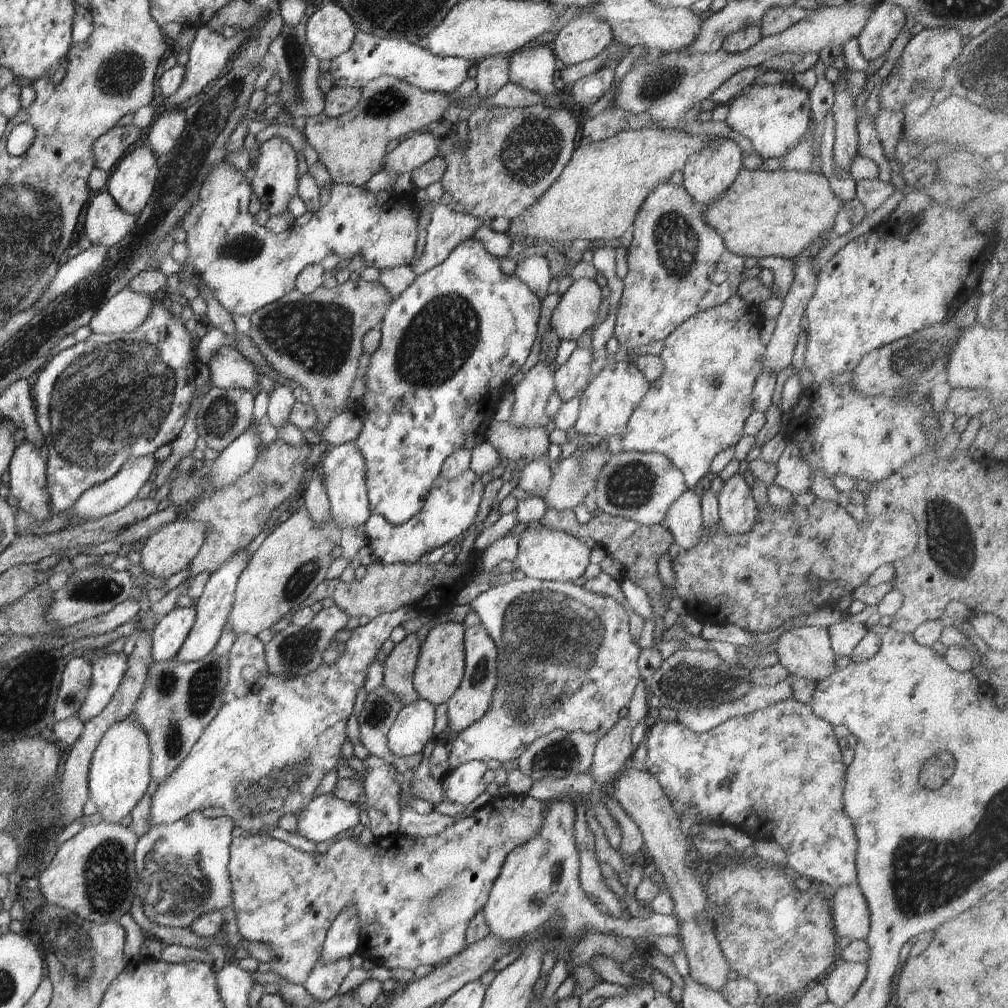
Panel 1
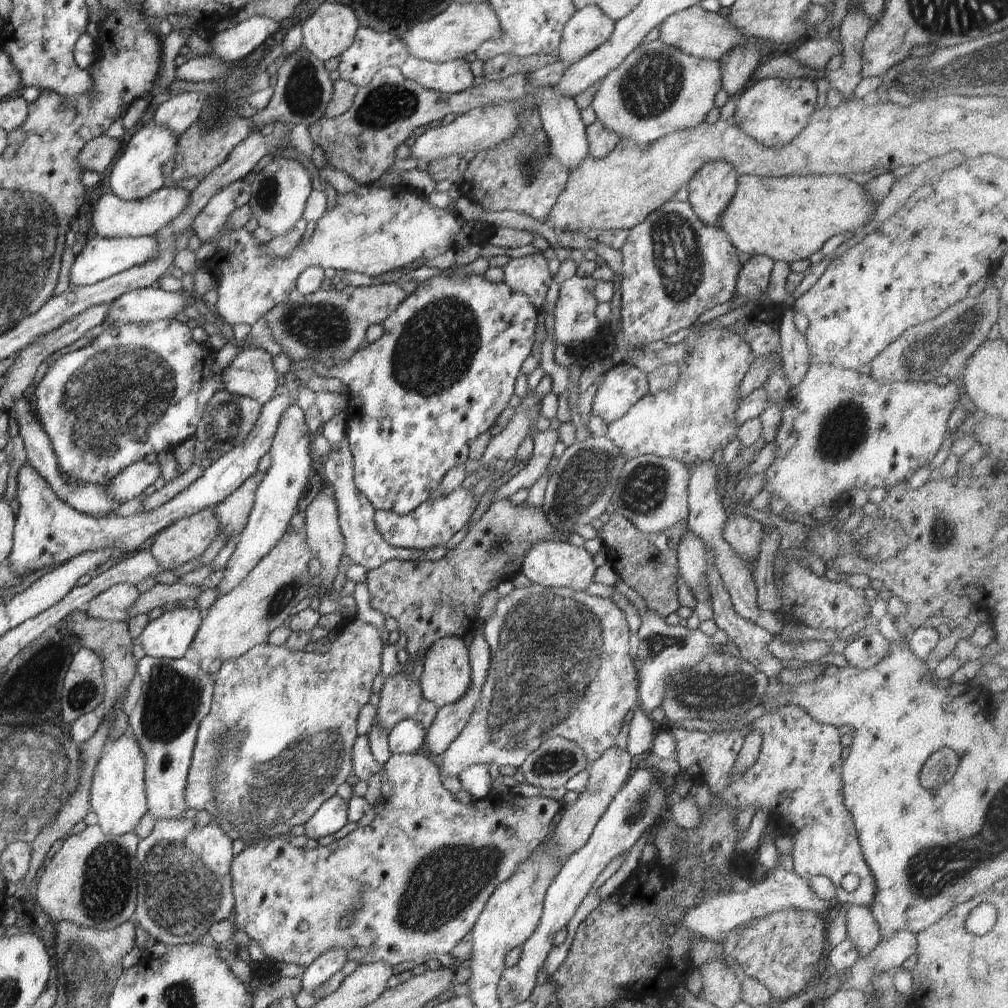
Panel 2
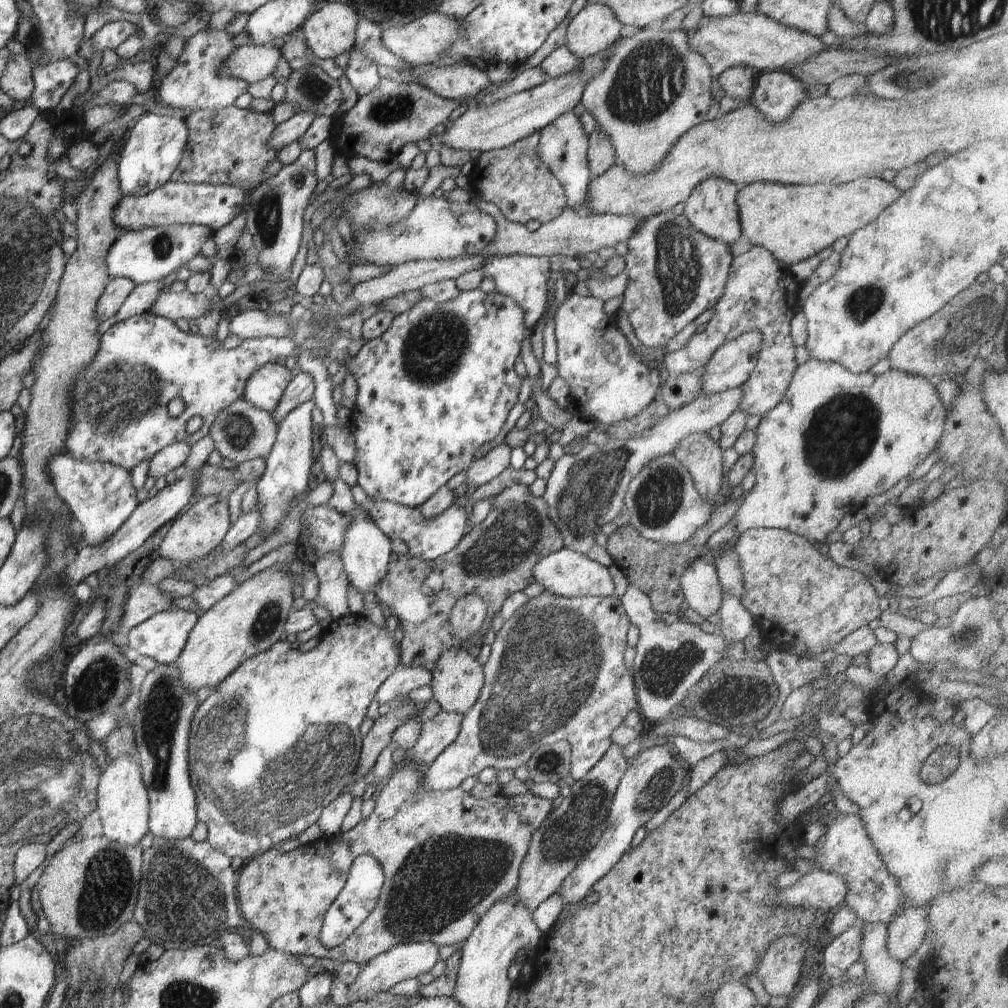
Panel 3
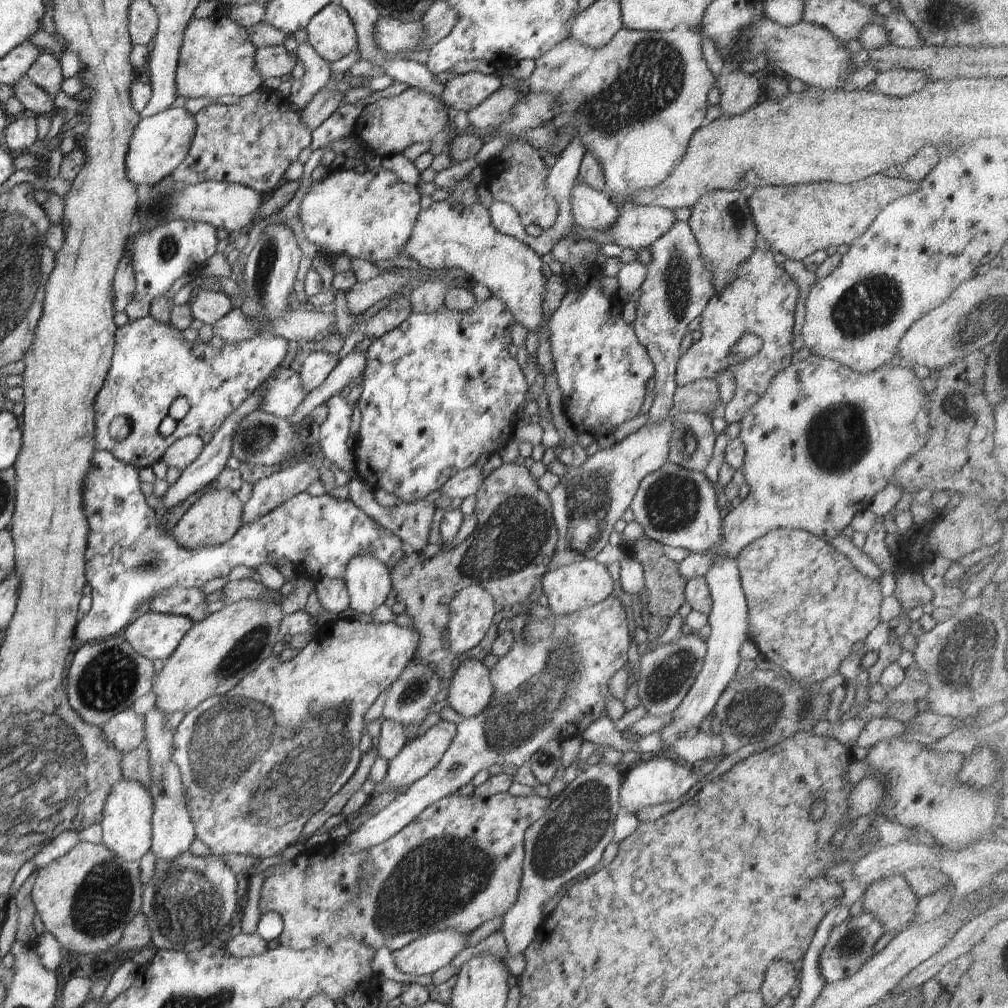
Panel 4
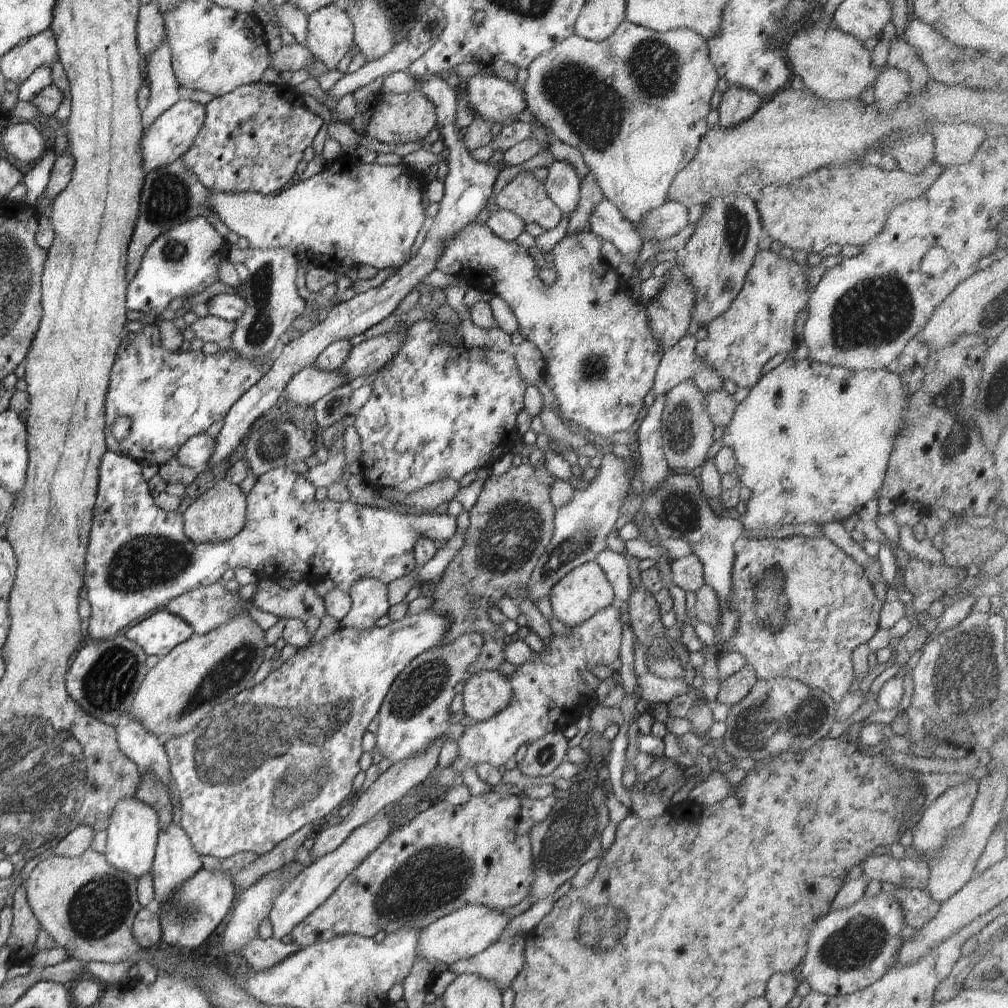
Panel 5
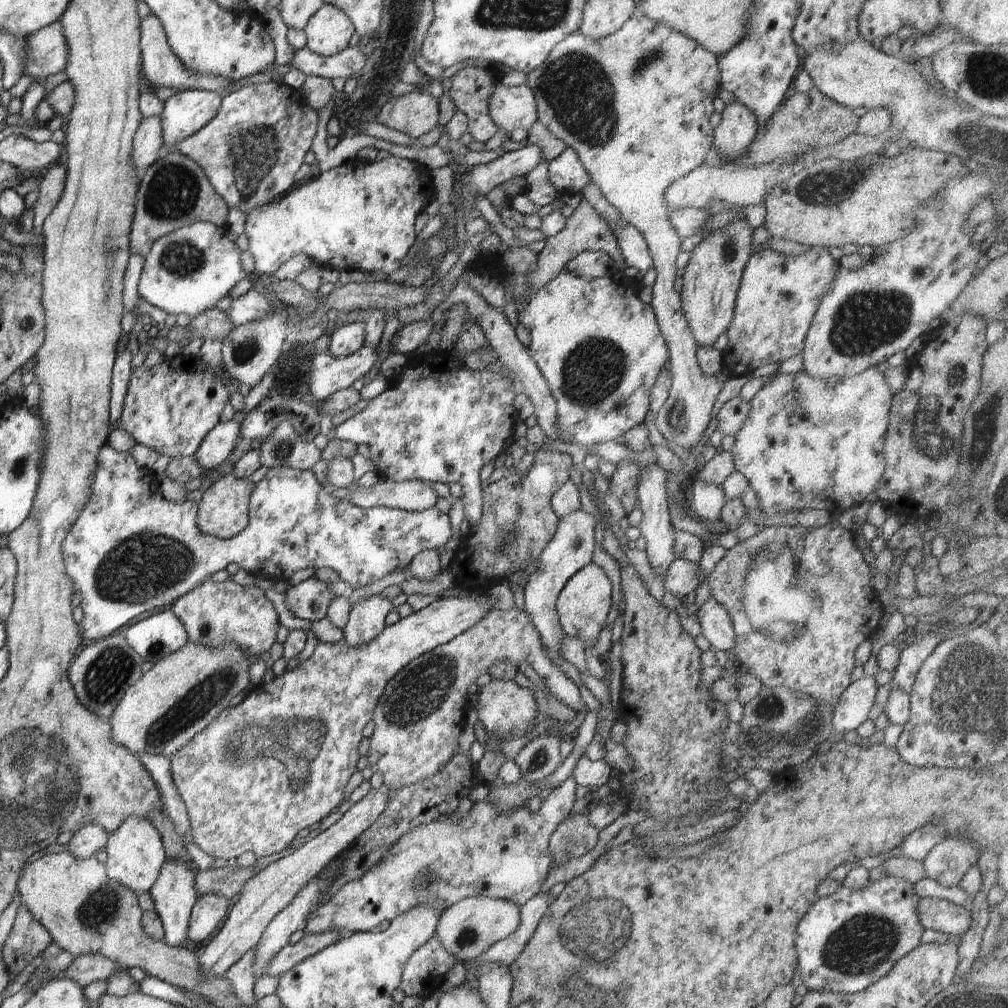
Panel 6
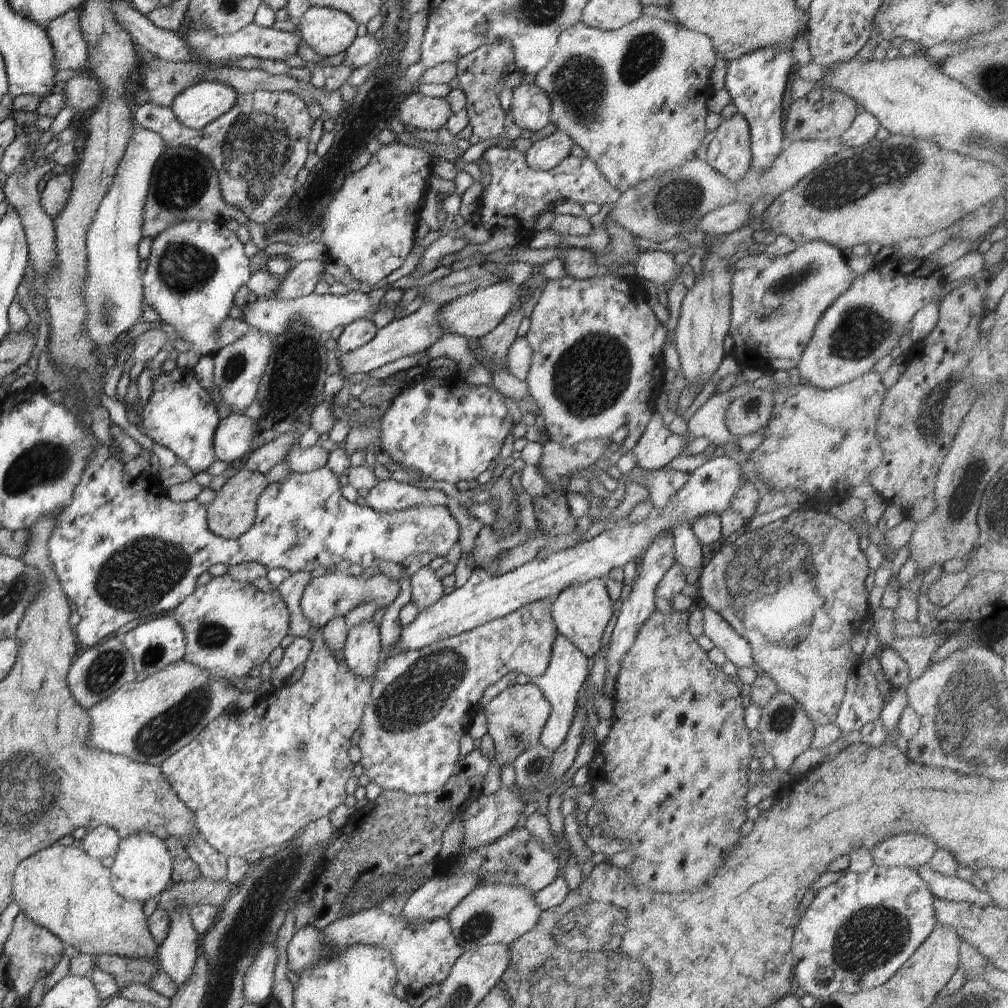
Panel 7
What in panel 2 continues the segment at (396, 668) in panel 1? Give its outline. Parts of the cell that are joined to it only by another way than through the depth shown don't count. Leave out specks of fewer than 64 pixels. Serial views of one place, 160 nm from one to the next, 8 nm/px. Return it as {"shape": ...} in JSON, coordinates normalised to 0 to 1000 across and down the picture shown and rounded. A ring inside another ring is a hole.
{"shape":[[[400,653],[402,664],[398,668],[382,673],[380,683],[376,687],[376,697],[374,700],[373,714],[378,721],[386,726],[395,718],[395,715],[401,713],[411,713],[419,717],[419,720],[425,724],[434,707],[434,700],[424,695],[418,688],[416,676],[409,671],[408,658]]]}

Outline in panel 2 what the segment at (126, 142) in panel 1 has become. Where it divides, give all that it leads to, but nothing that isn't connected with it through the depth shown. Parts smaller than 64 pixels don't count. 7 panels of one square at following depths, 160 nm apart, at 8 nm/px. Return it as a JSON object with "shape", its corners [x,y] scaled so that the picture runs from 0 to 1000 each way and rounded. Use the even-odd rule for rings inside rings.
{"shape":[[[101,134],[87,140],[77,154],[83,169],[93,169],[102,174],[119,151],[119,138]]]}

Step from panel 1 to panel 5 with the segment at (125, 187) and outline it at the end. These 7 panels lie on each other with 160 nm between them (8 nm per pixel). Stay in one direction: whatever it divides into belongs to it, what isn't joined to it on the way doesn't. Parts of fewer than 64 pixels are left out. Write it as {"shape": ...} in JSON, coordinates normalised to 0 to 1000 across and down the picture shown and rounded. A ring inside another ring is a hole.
{"shape":[[[185,96],[167,107],[145,131],[142,131],[141,139],[139,139],[139,147],[141,147],[139,149],[141,151],[140,167],[143,176],[151,169],[163,167],[165,163],[171,163],[171,161],[180,157],[185,149],[188,149],[190,145],[190,141],[200,129],[203,119],[204,107],[202,107],[202,103],[190,101]]]}

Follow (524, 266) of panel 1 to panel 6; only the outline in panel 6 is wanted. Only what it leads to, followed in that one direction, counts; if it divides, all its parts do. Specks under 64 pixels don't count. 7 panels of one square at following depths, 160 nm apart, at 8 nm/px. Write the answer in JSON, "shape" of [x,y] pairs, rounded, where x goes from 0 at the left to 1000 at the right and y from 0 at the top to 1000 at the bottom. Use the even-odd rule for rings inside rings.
{"shape":[[[494,266],[495,275],[502,278],[502,288],[512,302],[516,322],[525,329],[528,357],[552,397],[554,436],[568,441],[585,443],[597,438],[611,438],[611,435],[618,433],[629,423],[637,421],[645,407],[645,391],[649,379],[664,356],[664,349],[646,302],[637,300],[633,294],[633,281],[625,280],[626,277],[620,272],[611,270],[609,274],[581,278],[560,266],[540,286],[526,292],[522,273],[504,271],[500,266]],[[617,393],[623,395],[623,406],[619,412],[615,412],[611,405]]]}

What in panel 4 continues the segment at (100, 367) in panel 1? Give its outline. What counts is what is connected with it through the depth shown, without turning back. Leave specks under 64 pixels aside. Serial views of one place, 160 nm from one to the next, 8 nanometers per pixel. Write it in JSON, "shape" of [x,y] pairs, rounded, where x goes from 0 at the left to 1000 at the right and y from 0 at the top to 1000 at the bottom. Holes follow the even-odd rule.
{"shape":[[[150,313],[139,317],[128,317],[124,323],[115,327],[109,367],[105,371],[101,387],[93,397],[95,447],[109,448],[116,456],[140,466],[158,458],[175,437],[188,432],[196,434],[203,431],[212,432],[212,429],[220,423],[220,419],[232,409],[232,405],[236,405],[252,387],[260,383],[262,377],[266,377],[266,373],[270,373],[279,364],[286,343],[286,338],[281,334],[257,332],[239,339],[224,340],[216,346],[200,337],[185,338],[181,328],[159,321]],[[178,393],[185,395],[188,407],[177,418],[172,431],[165,435],[159,433],[157,423],[167,413],[169,403]],[[325,405],[325,415],[317,423],[317,441],[323,455],[339,467],[344,468],[345,473],[348,475],[353,472],[352,452],[347,448],[344,438],[345,433],[347,433],[346,427],[350,408],[351,405]],[[115,413],[123,413],[129,422],[129,431],[123,437],[111,437],[109,434],[108,423]]]}

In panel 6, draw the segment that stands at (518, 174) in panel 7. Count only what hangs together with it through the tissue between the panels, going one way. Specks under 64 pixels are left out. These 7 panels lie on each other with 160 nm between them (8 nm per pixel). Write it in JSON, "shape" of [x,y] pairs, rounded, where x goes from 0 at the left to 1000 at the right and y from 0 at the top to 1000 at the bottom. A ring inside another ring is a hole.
{"shape":[[[563,146],[554,157],[544,164],[544,177],[551,187],[552,195],[559,191],[578,192],[577,188],[587,179],[579,165],[575,162],[573,153]]]}

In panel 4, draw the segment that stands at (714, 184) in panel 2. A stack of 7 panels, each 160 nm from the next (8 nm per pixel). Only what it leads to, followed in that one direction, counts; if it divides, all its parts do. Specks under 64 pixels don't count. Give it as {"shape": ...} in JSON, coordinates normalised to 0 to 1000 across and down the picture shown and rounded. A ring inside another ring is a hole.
{"shape":[[[726,188],[700,190],[687,204],[686,209],[682,222],[690,236],[696,258],[704,264],[708,290],[716,290],[724,282],[724,278],[730,278],[730,270],[751,245],[752,226],[744,210],[742,191]]]}

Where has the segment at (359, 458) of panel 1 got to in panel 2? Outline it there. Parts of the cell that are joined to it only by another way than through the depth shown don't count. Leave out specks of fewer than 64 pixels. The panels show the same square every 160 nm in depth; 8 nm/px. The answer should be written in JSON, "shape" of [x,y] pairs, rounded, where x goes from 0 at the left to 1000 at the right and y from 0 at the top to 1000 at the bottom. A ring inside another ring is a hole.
{"shape":[[[342,433],[338,438],[332,440],[331,444],[324,450],[321,458],[321,470],[323,478],[330,487],[338,529],[342,540],[342,551],[349,555],[350,560],[363,562],[364,565],[374,564],[382,558],[389,555],[399,555],[400,557],[419,555],[421,547],[413,545],[396,545],[387,542],[383,535],[372,523],[372,504],[369,499],[353,484],[351,478],[351,458],[350,452],[346,445],[346,438]]]}

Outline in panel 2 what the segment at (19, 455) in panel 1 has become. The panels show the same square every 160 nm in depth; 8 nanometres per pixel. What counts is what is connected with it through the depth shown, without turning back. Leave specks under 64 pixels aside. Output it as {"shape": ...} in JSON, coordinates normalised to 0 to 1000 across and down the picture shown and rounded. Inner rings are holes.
{"shape":[[[288,381],[279,393],[268,396],[260,403],[258,413],[254,416],[250,427],[244,432],[241,439],[228,448],[218,450],[218,453],[210,457],[210,460],[201,466],[200,472],[195,474],[187,484],[178,488],[161,502],[126,513],[92,513],[77,508],[61,494],[58,494],[58,491],[43,475],[43,472],[40,472],[39,468],[36,468],[26,458],[19,464],[16,474],[16,495],[19,498],[19,507],[15,516],[12,548],[9,550],[10,563],[13,567],[25,573],[30,568],[44,563],[44,562],[52,562],[54,558],[56,560],[65,558],[65,556],[87,547],[113,544],[131,548],[137,546],[139,540],[144,539],[147,534],[151,534],[176,516],[190,512],[206,503],[212,503],[256,467],[258,454],[271,441],[270,438],[275,428],[276,418],[282,408],[294,400],[296,388],[296,385]]]}

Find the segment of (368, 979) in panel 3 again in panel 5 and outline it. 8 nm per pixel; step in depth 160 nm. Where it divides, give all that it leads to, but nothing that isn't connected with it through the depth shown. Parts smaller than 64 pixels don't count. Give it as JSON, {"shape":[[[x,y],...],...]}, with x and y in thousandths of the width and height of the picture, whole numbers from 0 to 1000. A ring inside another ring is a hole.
{"shape":[[[464,897],[419,922],[413,946],[425,954],[433,954],[434,957],[448,957],[453,953],[468,950],[494,935],[505,915],[506,912],[496,903],[483,901],[480,897]]]}

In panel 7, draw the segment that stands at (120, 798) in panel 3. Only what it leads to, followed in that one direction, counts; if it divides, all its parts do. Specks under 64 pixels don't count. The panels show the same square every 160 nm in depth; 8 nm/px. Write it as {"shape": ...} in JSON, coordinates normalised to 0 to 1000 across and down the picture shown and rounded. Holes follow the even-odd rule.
{"shape":[[[139,825],[123,831],[119,835],[117,845],[112,849],[111,857],[111,880],[121,891],[127,894],[143,895],[157,890],[166,883],[167,877],[171,874],[171,863],[173,857],[163,838],[161,832],[148,827]]]}

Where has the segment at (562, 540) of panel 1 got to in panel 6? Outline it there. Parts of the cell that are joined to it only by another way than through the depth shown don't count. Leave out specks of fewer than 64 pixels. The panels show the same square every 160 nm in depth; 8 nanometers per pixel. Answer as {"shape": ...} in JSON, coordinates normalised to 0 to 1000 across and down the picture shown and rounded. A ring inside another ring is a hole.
{"shape":[[[587,558],[577,563],[563,576],[551,599],[551,605],[560,629],[565,633],[574,633],[580,643],[588,647],[589,641],[593,637],[593,631],[601,621],[601,613],[603,613],[607,602],[606,592],[606,576],[598,564]]]}

